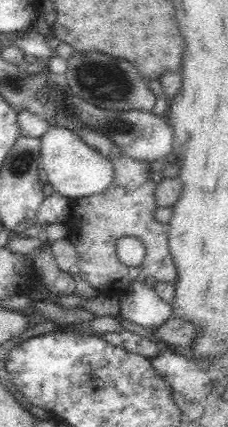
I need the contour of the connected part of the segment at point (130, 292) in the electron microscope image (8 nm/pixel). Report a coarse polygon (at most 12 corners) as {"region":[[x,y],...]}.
{"region":[[144,281],[117,296],[118,315],[146,330],[174,316]]}

